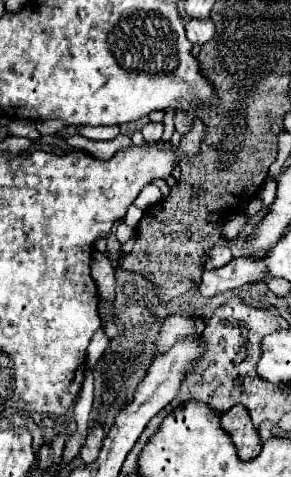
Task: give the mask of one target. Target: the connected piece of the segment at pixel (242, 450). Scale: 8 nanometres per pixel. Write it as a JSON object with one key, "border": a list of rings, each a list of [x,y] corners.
{"border":[[[235,405],[227,413],[223,413],[221,425],[227,433],[231,433],[231,439],[237,447],[237,455],[243,461],[251,461],[259,455],[261,439],[259,439],[257,429],[251,423],[249,411],[243,405]]]}

